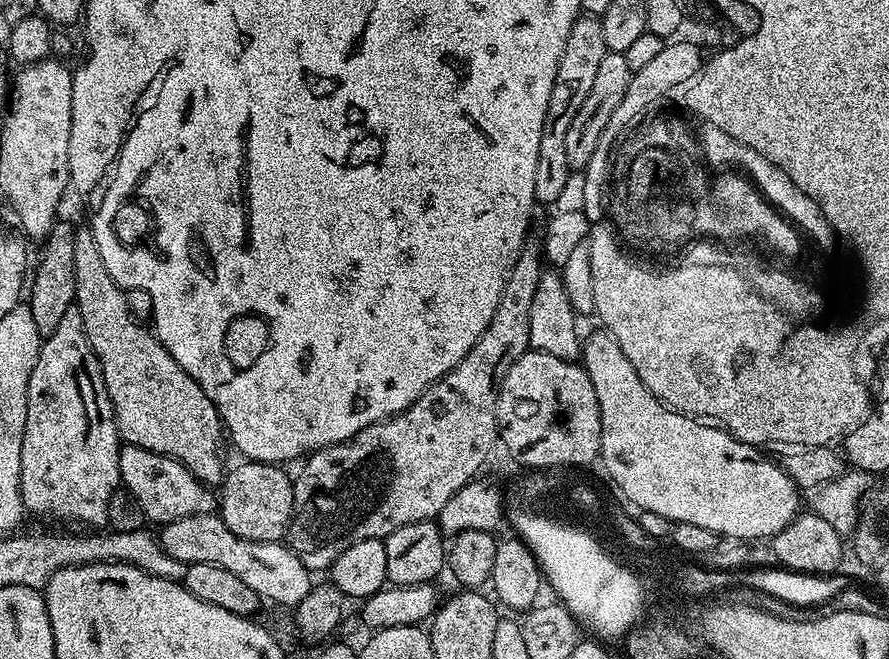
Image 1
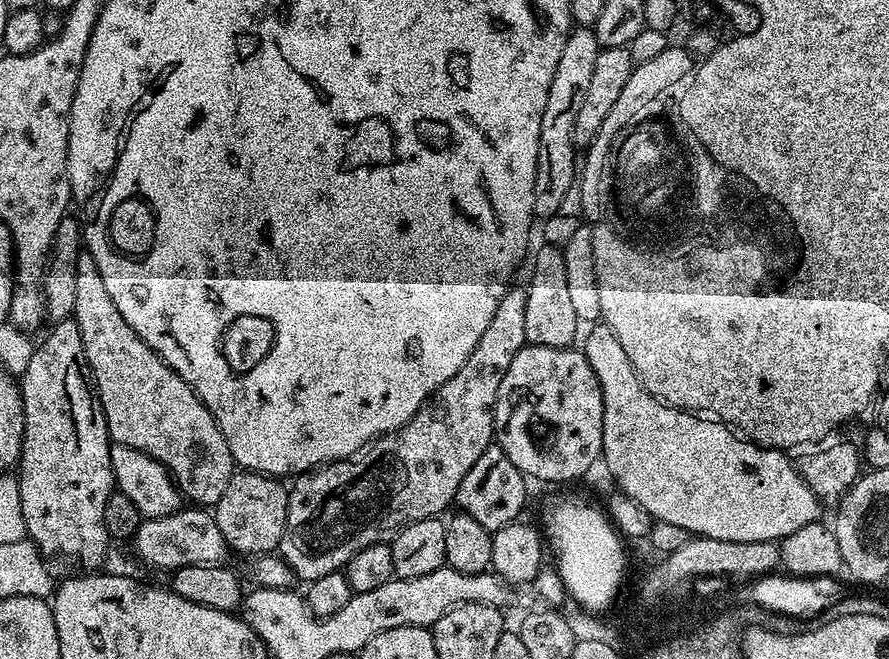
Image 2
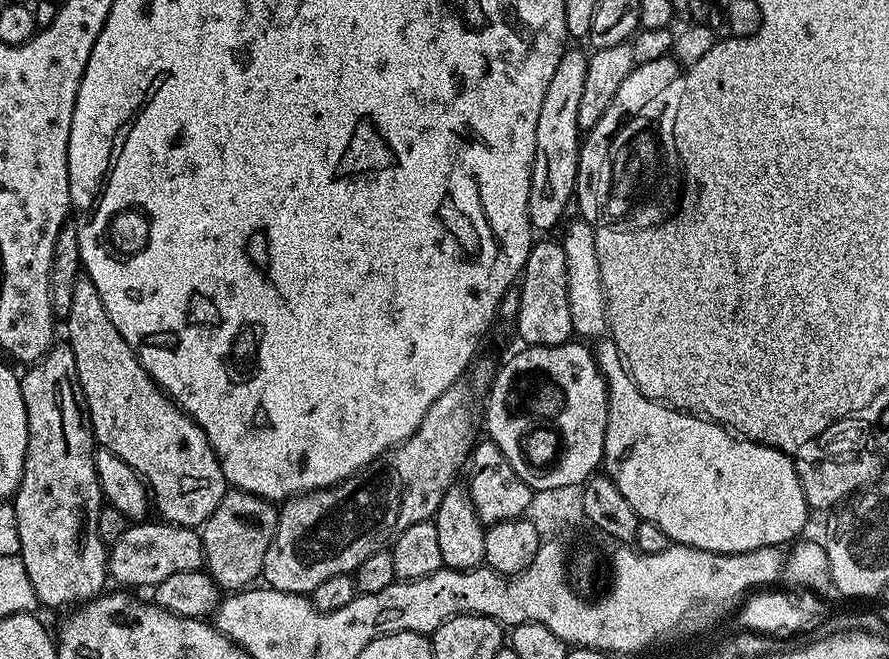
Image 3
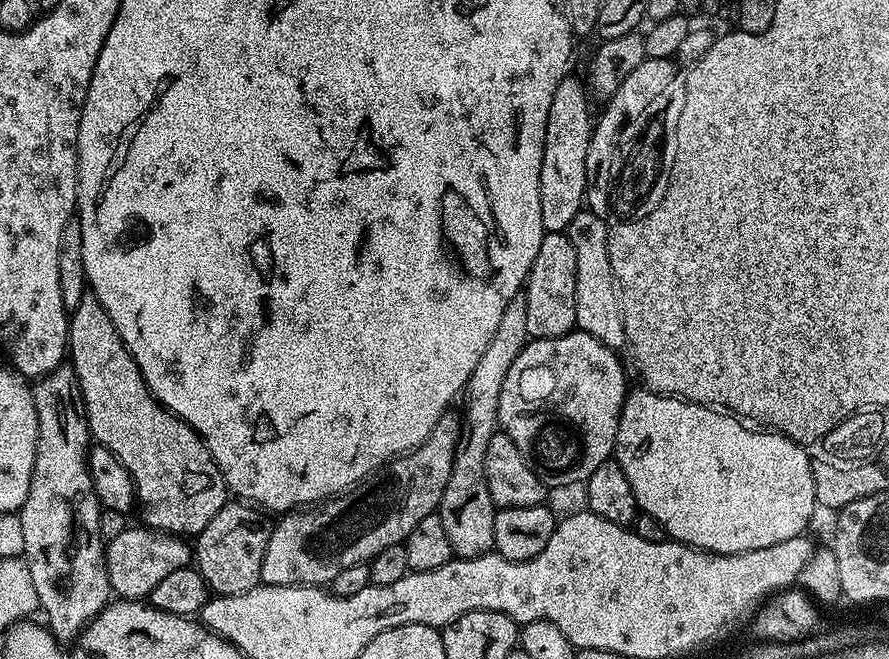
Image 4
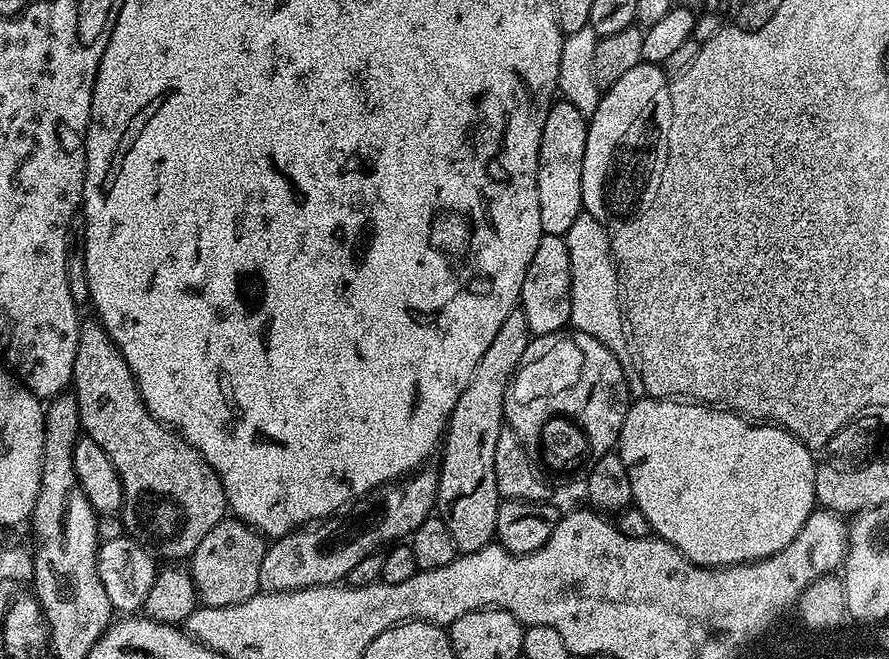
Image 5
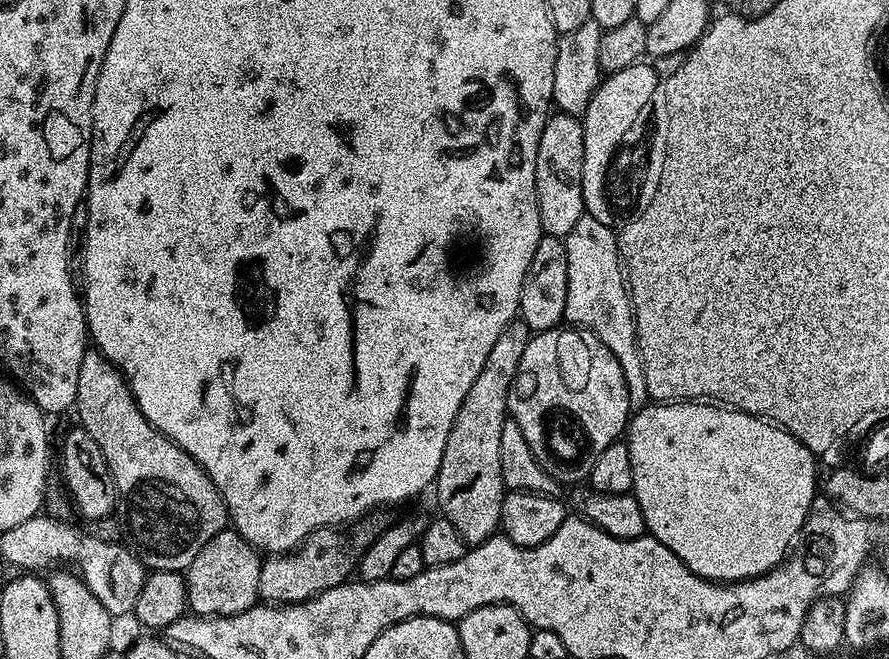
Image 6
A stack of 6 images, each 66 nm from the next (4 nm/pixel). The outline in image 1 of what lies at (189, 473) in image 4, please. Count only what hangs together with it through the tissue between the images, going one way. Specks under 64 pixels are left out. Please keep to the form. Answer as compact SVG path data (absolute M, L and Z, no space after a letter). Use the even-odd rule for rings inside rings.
M82 226L76 228L74 234L74 286L76 290L75 308L82 314L82 326L86 330L86 338L94 350L94 354L100 363L102 378L106 382L106 394L112 403L112 409L116 415L116 433L119 434L124 444L142 446L154 454L162 454L182 462L186 470L194 474L202 483L216 486L223 481L226 475L226 463L220 457L220 432L222 436L222 421L220 409L198 386L178 362L162 346L162 342L156 337L151 327L142 325L136 321L132 313L132 304L128 301L129 293L110 278L110 270L102 262L102 253L98 250L98 242L94 242L94 234L91 227Z

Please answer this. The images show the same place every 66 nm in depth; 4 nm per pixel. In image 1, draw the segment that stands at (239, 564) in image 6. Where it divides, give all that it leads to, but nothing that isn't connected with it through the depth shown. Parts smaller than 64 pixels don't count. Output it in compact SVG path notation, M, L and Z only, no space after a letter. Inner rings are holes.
M257 460L240 462L237 468L229 467L218 488L218 515L238 534L238 538L246 538L250 542L280 542L287 537L288 526L292 523L294 510L294 483L291 475L284 473L285 469L278 464L263 464Z

